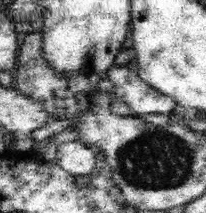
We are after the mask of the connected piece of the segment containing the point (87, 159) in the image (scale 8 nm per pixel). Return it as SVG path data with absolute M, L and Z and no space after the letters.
M79 140L69 141L57 146L55 162L69 174L89 174L96 166L96 155Z

